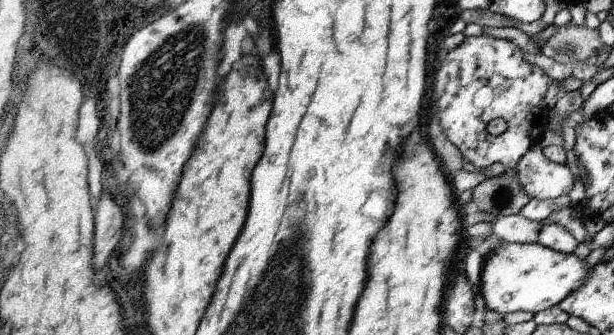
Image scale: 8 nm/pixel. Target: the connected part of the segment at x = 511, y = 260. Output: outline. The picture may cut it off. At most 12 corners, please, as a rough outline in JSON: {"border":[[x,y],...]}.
{"border":[[558,224],[502,242],[480,270],[488,310],[542,312],[590,280]]}

